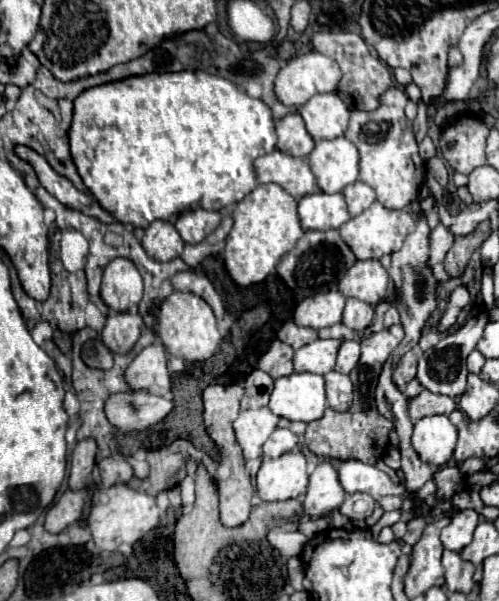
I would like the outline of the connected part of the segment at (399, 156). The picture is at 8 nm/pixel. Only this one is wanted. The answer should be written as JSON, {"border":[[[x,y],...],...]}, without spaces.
{"border":[[[390,86],[378,102],[380,104],[374,112],[350,112],[350,124],[344,138],[348,138],[360,152],[360,180],[374,188],[380,204],[400,210],[418,198],[418,190],[426,178],[426,166],[418,156],[412,122],[404,114],[404,106],[408,102],[404,90]]]}

